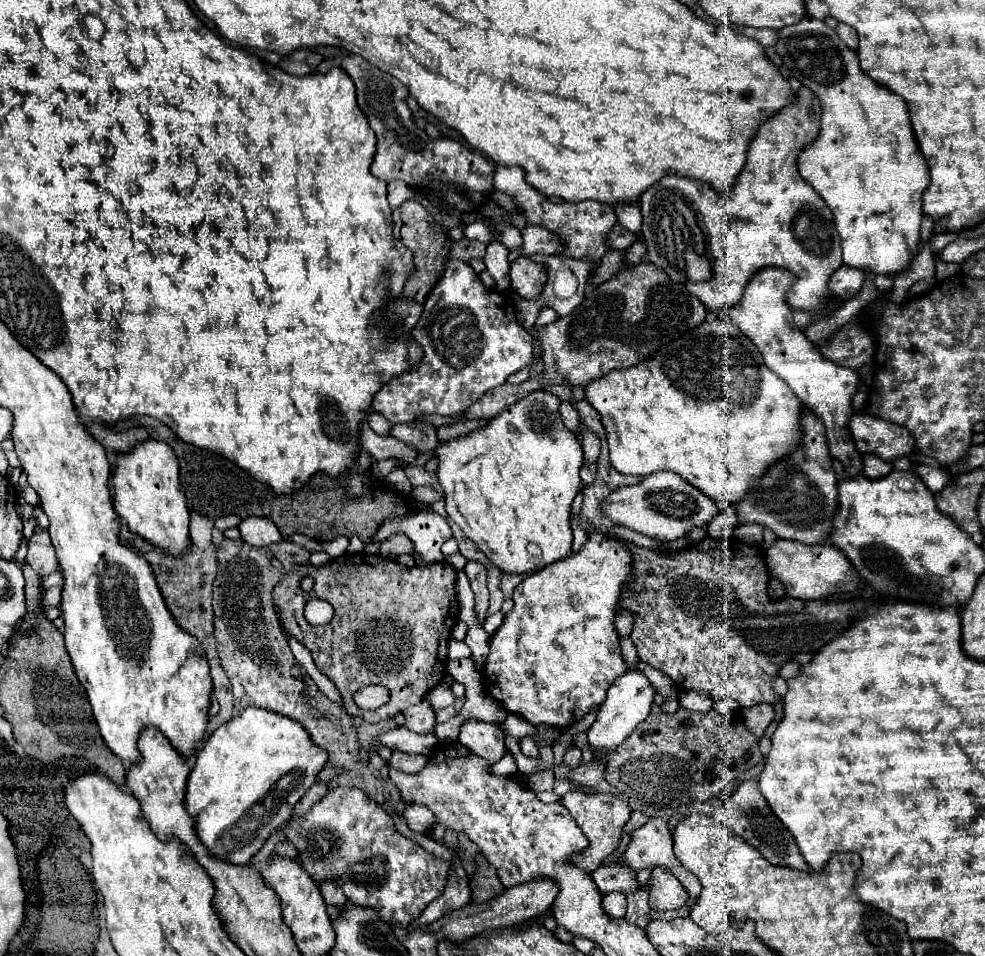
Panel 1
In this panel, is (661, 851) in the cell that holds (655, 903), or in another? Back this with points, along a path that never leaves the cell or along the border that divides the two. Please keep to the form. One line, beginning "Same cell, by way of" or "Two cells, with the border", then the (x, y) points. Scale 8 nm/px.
Two cells, with the border (653, 868), (660, 866), (669, 869), (678, 878), (678, 881), (688, 890), (688, 902)

